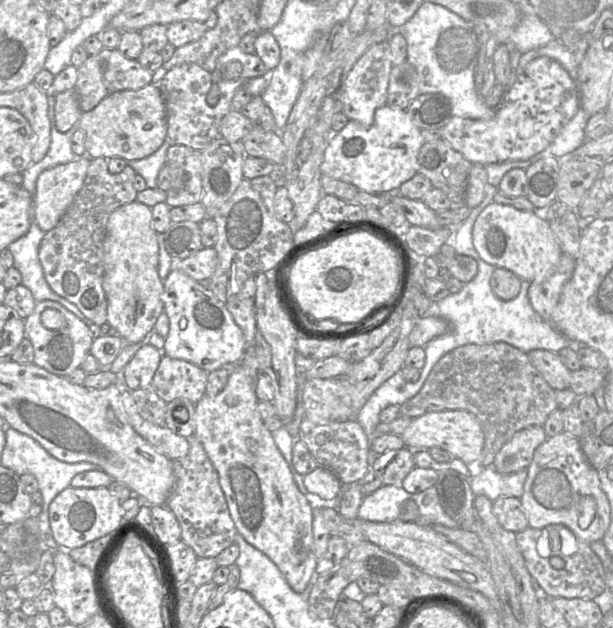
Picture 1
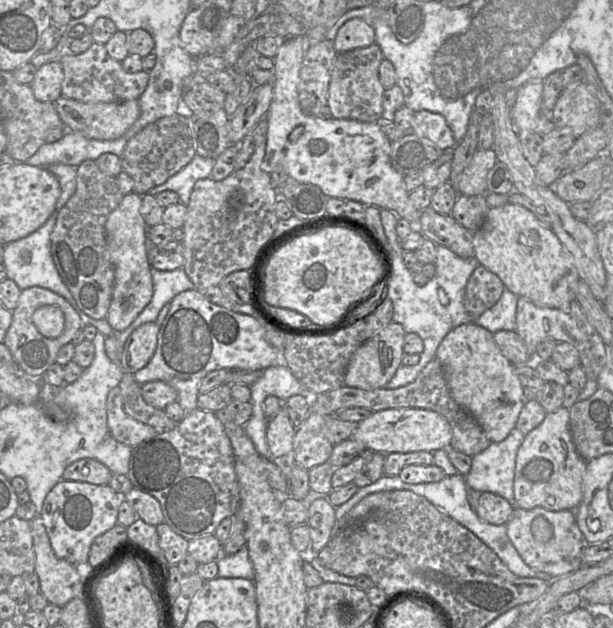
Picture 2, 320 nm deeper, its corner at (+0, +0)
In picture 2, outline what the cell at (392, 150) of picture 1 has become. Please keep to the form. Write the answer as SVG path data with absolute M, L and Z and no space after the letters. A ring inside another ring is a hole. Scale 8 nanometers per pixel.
M297 36L280 40L280 45L274 60L273 68L273 98L268 113L263 119L267 120L266 153L261 169L271 174L276 166L283 166L291 179L305 184L318 186L328 198L339 198L344 201L354 200L365 205L387 209L409 223L418 226L421 211L417 210L404 188L404 175L398 173L391 165L391 141L383 133L378 123L361 122L351 119L322 119L310 116L301 109L298 98L300 69L307 51L307 38Z

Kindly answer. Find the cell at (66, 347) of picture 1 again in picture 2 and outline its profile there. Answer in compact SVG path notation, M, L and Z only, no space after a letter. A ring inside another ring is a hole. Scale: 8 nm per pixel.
M39 286L29 287L21 290L18 305L12 312L12 322L4 343L12 353L14 360L29 378L42 379L47 369L56 363L59 350L66 344L71 343L76 332L83 328L83 323L79 314L74 310L70 303L55 292ZM43 305L58 306L65 316L65 328L62 334L54 339L43 336L33 323L32 316L36 309Z

